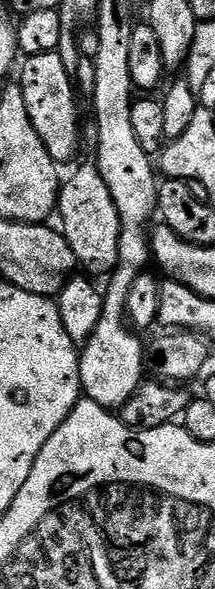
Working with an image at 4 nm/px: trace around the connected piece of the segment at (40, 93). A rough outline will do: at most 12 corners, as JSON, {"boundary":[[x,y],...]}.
{"boundary":[[57,52],[31,54],[20,85],[55,162],[78,150],[78,102]]}

